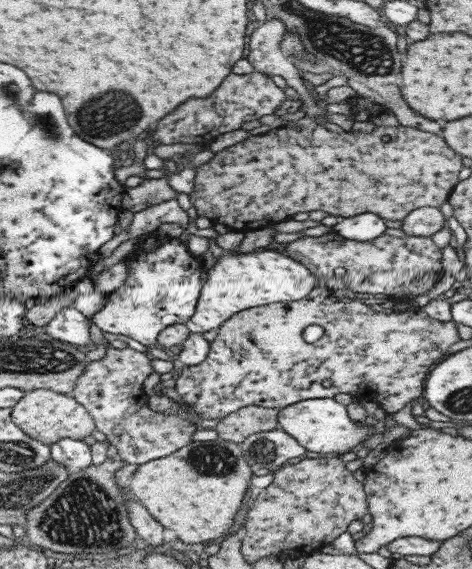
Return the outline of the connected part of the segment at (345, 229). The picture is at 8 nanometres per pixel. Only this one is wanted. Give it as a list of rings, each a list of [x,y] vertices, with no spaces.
[[[372,212],[338,218],[338,223],[332,226],[332,230],[343,239],[355,242],[371,242],[383,235],[386,228],[384,219]]]

